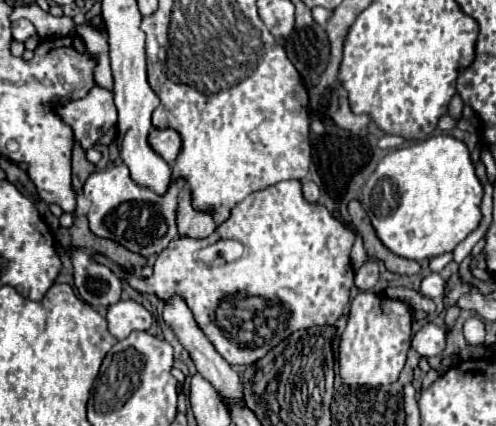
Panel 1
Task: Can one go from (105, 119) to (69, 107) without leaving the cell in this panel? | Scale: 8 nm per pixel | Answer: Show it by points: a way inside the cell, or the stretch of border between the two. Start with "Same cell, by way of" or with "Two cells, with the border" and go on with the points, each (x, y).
Same cell, by way of (87, 104)

